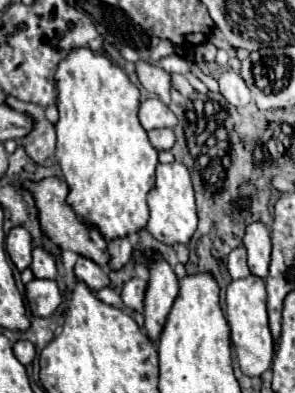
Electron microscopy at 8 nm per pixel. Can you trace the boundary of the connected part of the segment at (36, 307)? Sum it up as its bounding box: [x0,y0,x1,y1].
[25,279,61,317]

